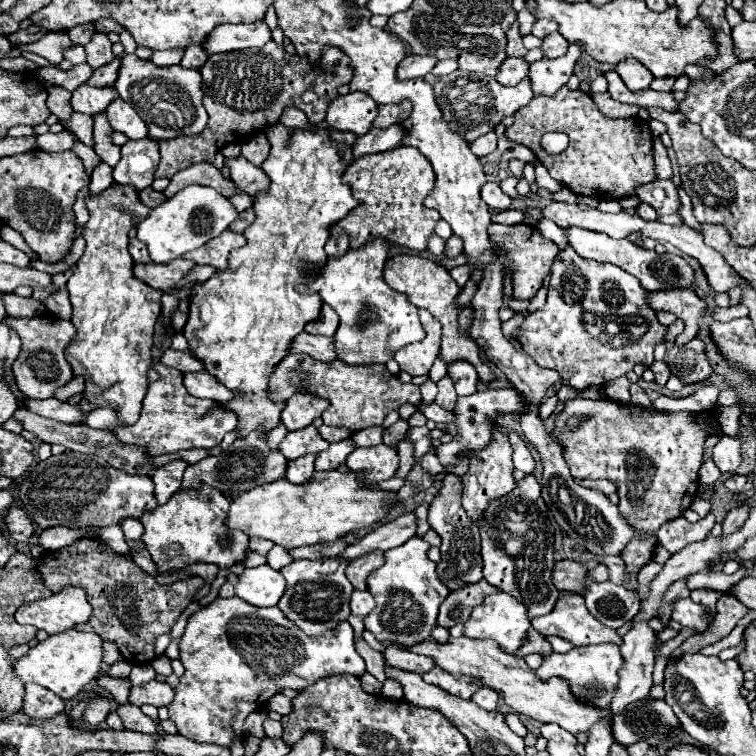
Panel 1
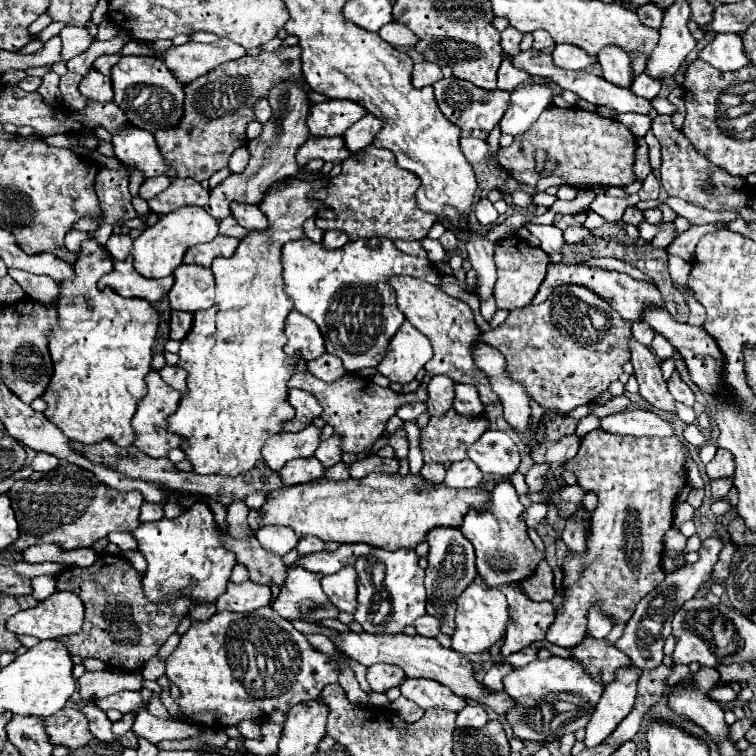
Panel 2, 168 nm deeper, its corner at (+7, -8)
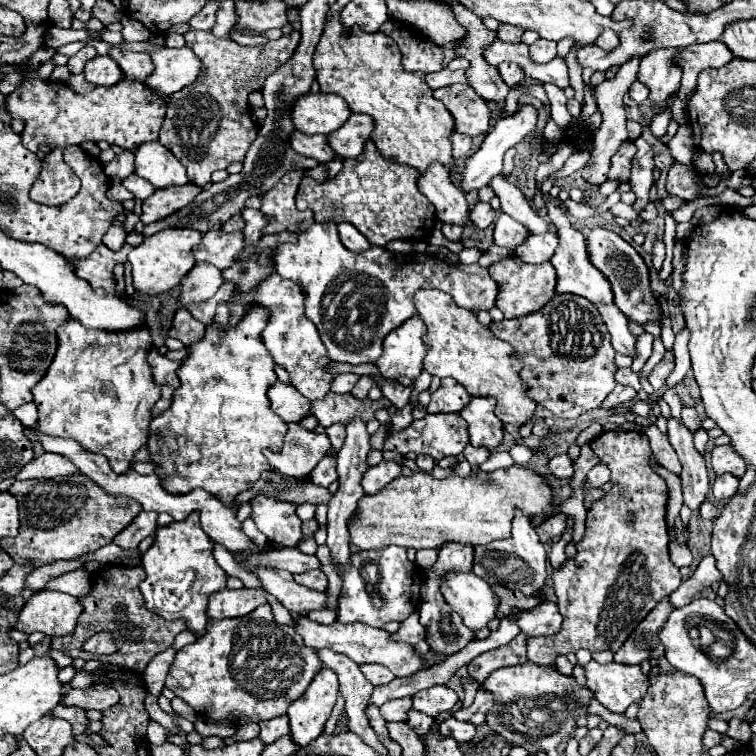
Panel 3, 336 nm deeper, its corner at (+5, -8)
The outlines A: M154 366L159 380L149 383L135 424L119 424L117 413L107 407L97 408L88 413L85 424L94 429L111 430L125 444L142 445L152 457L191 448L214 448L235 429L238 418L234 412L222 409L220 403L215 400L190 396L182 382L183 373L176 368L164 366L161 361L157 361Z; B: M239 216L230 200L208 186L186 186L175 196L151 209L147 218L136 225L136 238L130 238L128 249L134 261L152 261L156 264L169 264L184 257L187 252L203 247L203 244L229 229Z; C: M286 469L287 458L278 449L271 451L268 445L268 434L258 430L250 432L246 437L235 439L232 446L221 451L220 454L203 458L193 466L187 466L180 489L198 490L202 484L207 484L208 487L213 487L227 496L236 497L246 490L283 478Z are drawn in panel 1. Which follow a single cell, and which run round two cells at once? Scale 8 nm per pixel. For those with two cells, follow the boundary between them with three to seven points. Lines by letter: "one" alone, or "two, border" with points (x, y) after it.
A: one
B: two, border (136, 237), (146, 246), (147, 254), (151, 260)
C: one

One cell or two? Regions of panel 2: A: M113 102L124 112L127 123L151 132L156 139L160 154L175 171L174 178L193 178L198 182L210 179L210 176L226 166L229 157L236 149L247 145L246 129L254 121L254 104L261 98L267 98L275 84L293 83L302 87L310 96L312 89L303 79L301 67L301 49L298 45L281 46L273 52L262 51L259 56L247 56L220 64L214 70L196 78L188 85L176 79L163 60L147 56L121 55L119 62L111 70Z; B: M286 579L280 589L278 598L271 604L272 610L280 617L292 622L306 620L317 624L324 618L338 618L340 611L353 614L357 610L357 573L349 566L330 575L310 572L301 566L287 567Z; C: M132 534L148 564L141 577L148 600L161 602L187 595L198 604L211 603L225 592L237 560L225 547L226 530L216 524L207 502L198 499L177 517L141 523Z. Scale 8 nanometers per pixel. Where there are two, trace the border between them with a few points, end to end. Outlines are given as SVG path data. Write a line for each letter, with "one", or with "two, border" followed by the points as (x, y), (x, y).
A: two, border (185, 85), (183, 88), (183, 116), (180, 121), (170, 129), (155, 131), (152, 134)
B: two, border (323, 575), (320, 581), (323, 592), (341, 610)
C: one

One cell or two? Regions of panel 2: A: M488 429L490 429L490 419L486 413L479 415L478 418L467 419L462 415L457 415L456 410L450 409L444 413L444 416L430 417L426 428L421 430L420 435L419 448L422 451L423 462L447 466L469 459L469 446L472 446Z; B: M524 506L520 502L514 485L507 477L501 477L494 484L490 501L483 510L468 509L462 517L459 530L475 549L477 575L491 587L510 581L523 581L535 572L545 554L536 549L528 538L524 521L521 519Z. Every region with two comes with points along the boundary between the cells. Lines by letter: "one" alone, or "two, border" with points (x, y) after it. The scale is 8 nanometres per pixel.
A: one
B: one

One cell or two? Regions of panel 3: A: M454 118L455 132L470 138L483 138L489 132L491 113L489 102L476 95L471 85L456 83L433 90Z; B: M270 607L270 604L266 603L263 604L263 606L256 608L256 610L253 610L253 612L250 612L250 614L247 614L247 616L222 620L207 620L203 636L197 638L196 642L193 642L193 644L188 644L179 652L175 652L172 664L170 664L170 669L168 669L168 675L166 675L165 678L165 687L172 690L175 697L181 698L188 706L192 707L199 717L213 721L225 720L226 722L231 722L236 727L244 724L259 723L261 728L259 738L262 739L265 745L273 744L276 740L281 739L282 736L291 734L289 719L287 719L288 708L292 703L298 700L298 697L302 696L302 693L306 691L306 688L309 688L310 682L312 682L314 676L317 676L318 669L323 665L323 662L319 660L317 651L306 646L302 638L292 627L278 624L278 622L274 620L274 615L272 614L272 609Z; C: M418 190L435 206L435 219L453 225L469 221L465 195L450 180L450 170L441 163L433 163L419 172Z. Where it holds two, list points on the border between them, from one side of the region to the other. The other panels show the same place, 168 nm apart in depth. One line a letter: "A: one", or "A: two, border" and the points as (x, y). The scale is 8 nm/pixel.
A: one
B: two, border (286, 714), (276, 715), (259, 723)
C: one

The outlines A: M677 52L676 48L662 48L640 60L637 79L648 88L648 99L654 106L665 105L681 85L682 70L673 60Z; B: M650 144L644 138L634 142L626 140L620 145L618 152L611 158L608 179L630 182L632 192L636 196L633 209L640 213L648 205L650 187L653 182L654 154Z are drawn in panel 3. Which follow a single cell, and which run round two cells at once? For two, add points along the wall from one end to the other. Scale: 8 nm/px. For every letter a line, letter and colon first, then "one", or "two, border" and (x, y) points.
A: one
B: two, border (632, 143), (635, 145), (636, 150), (630, 160), (629, 180)

